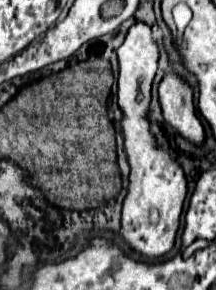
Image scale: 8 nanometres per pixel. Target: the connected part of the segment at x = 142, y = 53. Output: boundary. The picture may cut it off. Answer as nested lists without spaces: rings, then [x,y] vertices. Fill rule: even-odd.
[[[135,23],[123,45],[117,51],[119,55],[119,91],[117,103],[123,113],[121,117],[121,133],[123,133],[123,149],[131,167],[129,187],[123,201],[123,219],[121,219],[121,235],[123,239],[139,253],[147,257],[165,255],[173,243],[179,229],[179,215],[183,209],[183,201],[187,195],[187,181],[181,165],[157,145],[155,135],[151,131],[149,109],[151,109],[151,83],[157,71],[157,43],[151,37],[151,29],[145,23]],[[151,209],[159,211],[159,221],[151,223]]]

